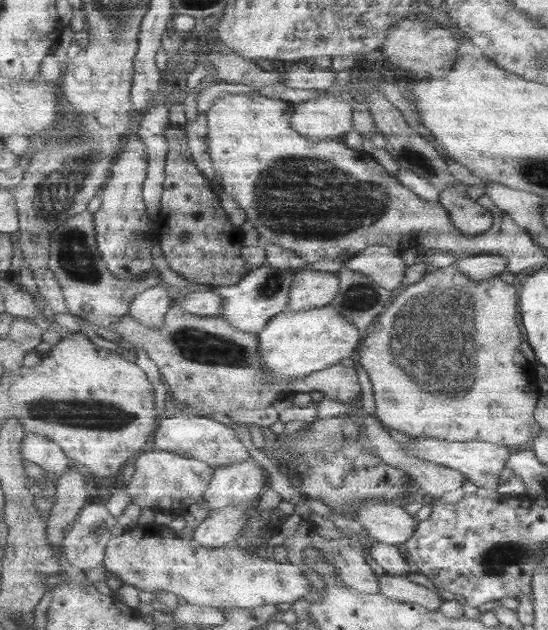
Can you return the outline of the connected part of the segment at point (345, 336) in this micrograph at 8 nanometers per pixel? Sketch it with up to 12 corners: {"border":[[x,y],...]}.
{"border":[[333,305],[276,315],[259,334],[272,382],[340,364],[365,333]]}

